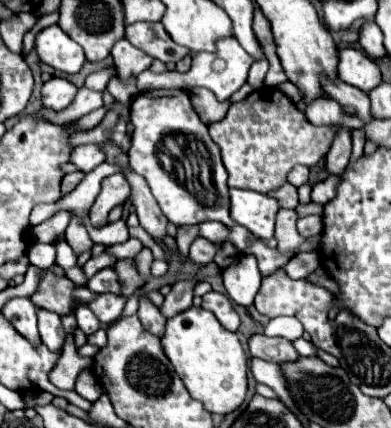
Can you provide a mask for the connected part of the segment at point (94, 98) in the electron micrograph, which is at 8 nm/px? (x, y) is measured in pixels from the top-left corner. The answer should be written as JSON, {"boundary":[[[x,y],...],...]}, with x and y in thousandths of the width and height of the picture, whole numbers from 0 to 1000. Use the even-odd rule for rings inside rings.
{"boundary":[[[205,206],[189,238],[159,257],[159,262],[92,262],[92,271],[133,285],[133,290],[174,290],[184,280],[199,280],[210,271],[220,271],[225,262],[246,257],[261,248],[261,215],[246,215],[246,210],[230,210],[230,206]]]}

